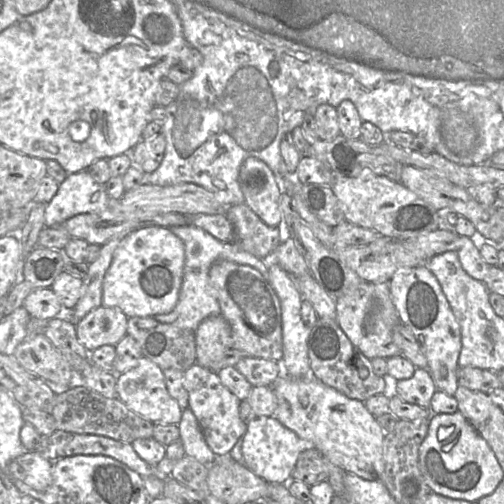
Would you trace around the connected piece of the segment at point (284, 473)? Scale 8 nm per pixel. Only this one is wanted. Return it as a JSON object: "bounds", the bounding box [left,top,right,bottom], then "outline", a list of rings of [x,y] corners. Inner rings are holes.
{"bounds":[243,416,308,484],"outline":[[[257,416],[247,423],[243,436],[243,464],[255,475],[270,484],[288,484],[291,481],[299,454],[308,447],[294,431],[272,416]]]}

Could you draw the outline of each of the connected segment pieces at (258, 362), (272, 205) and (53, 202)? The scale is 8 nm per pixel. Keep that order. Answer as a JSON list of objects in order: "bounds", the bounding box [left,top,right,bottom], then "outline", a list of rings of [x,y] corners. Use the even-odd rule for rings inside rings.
[{"bounds":[234,357,282,386],"outline":[[[243,357],[234,366],[252,386],[271,386],[282,374],[281,361]]]},{"bounds":[238,157,282,227],"outline":[[[249,157],[240,166],[238,181],[244,203],[265,224],[277,227],[282,219],[279,177],[263,161]]]},{"bounds":[44,172,109,228],"outline":[[[88,172],[68,174],[59,184],[55,196],[46,204],[44,228],[62,224],[79,214],[104,212],[109,202],[104,184],[94,181]]]}]

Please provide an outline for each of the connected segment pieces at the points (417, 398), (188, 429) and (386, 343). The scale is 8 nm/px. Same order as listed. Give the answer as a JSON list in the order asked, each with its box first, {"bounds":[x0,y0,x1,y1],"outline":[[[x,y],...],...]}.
[{"bounds":[392,368,437,409],"outline":[[[415,368],[414,374],[408,379],[397,380],[392,386],[392,393],[399,396],[403,401],[416,404],[425,409],[430,409],[433,394],[437,391],[430,373],[423,368]]]},{"bounds":[177,407,217,466],"outline":[[[188,407],[182,411],[181,420],[177,426],[185,455],[195,458],[206,466],[213,464],[217,456],[208,447],[199,424]]]},{"bounds":[336,282,401,358],"outline":[[[363,282],[353,294],[336,300],[336,322],[349,340],[361,353],[369,358],[389,358],[401,355],[392,338],[394,326],[400,323],[398,313],[392,302],[389,282]]]}]

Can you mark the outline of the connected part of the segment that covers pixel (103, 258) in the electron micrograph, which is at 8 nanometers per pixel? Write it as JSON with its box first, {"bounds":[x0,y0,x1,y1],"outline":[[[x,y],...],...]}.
{"bounds":[73,232,129,321],"outline":[[[123,232],[100,247],[98,258],[88,264],[88,273],[82,279],[81,296],[73,308],[73,321],[80,321],[89,311],[102,305],[102,284],[113,253],[129,232]]]}

